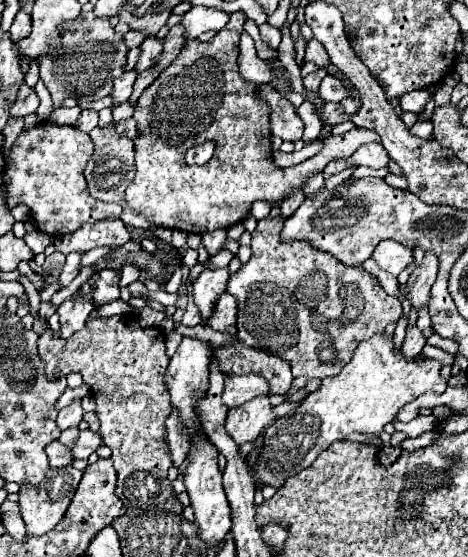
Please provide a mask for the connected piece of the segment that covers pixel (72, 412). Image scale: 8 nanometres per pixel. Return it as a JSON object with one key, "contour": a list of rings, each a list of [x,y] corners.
{"contour":[[[78,398],[78,400],[74,400],[70,406],[66,406],[66,408],[60,410],[60,414],[58,414],[58,418],[56,418],[56,424],[58,424],[60,430],[66,430],[66,428],[70,428],[70,426],[78,426],[80,420],[82,420],[82,414],[84,414],[84,412],[82,412],[80,398]]]}

